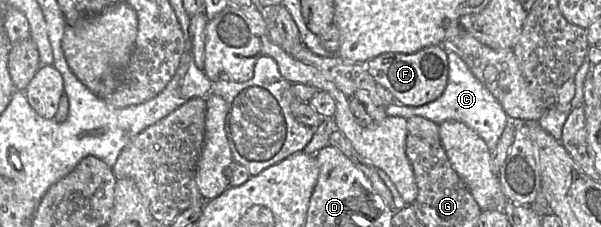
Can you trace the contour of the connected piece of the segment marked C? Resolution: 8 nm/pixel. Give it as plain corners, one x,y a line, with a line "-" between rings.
447,51
448,81
442,95
425,105
414,107
406,105
388,105
387,116
409,119
413,116
423,117
436,124
445,121
458,121
473,129
486,143
490,151
494,150
509,122
509,118
491,92
473,75
466,63
454,52

